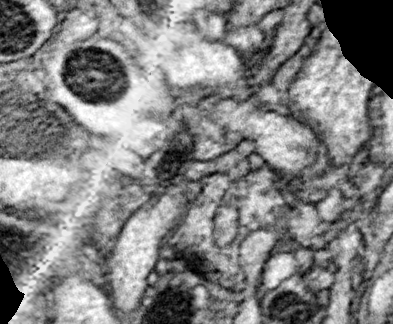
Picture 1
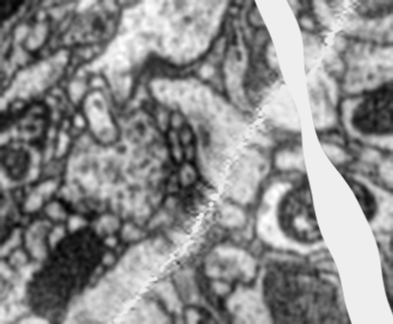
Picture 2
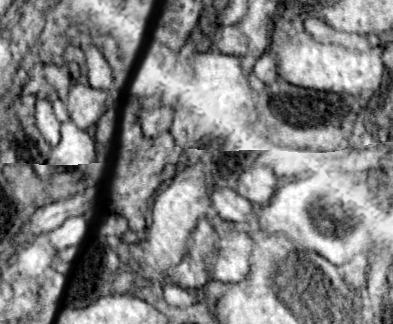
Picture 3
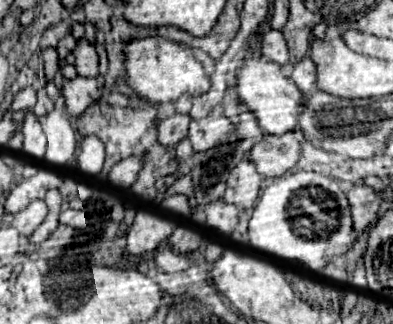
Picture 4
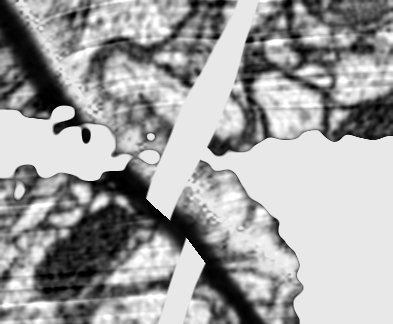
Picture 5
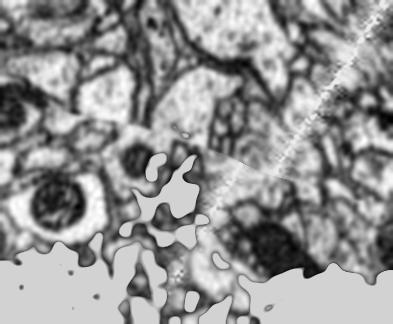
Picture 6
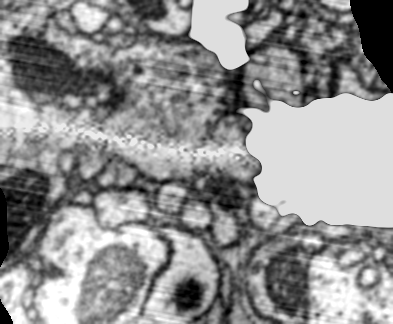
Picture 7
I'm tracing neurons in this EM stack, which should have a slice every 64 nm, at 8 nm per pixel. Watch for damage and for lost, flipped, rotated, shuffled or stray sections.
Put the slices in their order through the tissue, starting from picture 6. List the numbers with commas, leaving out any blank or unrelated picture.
6, 2, 5, 1, 4, 3, 7

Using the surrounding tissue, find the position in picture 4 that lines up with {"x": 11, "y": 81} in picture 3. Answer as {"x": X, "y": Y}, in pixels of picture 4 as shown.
{"x": 3, "y": 95}

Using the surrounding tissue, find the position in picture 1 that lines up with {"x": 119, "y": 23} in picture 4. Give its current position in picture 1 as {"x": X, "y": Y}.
{"x": 349, "y": 163}

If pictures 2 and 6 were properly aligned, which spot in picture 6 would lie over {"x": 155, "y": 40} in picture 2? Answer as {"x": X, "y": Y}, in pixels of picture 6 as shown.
{"x": 243, "y": 24}

